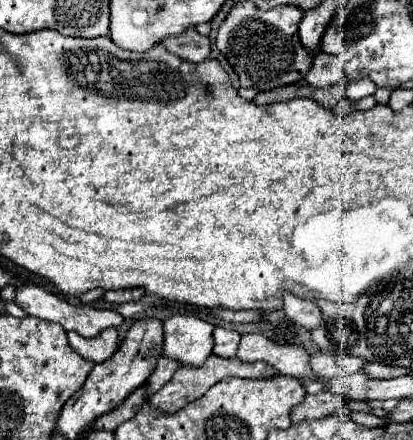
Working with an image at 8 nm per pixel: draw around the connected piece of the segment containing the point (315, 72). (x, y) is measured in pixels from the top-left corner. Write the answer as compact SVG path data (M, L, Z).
M320 52L314 56L310 70L304 74L304 80L312 86L330 86L344 82L344 68L338 56Z

